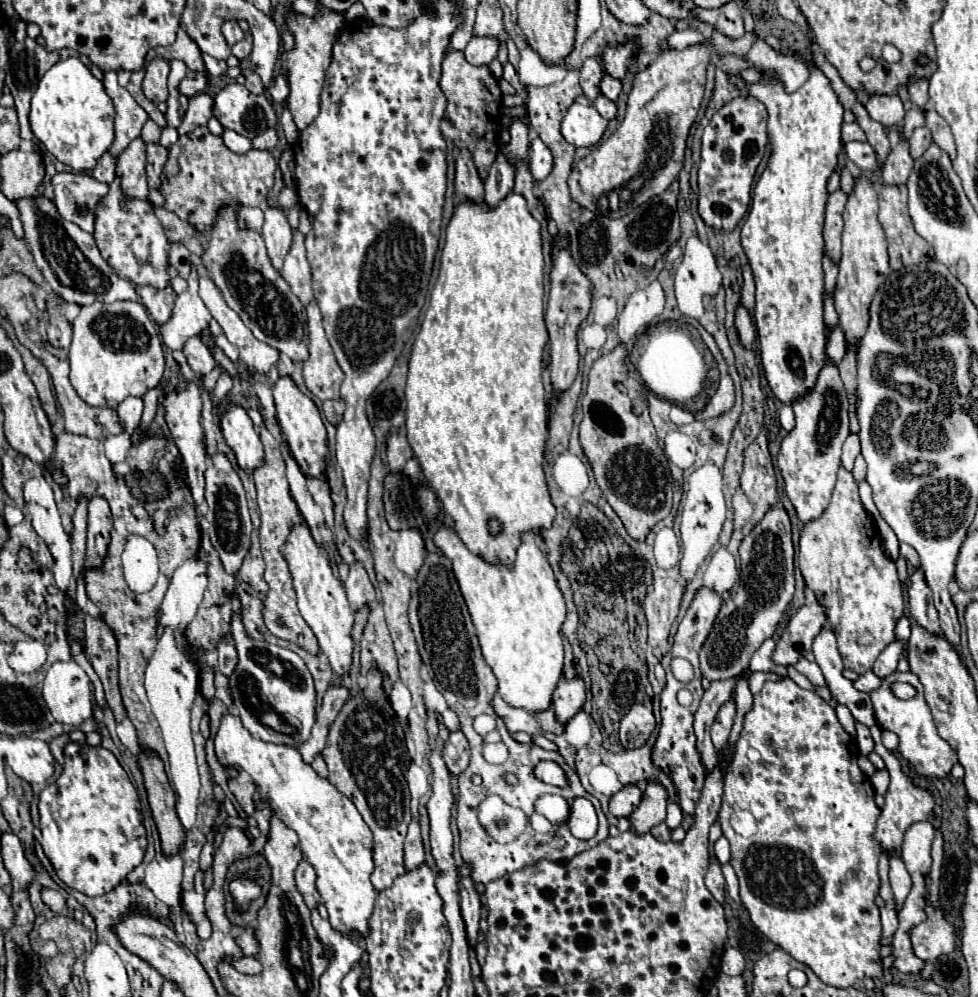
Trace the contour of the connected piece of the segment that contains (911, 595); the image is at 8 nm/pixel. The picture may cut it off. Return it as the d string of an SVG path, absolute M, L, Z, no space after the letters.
M914 568L910 574L910 586L908 586L908 604L910 604L910 616L912 620L922 626L928 634L940 634L938 624L938 610L934 610L930 588L924 580L922 568Z

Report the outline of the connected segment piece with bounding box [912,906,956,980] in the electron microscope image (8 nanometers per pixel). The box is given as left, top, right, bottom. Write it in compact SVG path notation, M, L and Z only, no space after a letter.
M926 906L928 920L912 930L912 946L918 958L926 962L926 968L920 972L920 978L928 980L934 970L934 960L950 954L956 948L954 928L946 922L940 908Z

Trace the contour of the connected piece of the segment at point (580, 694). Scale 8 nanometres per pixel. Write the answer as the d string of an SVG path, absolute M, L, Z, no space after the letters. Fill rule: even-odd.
M576 674L572 680L562 676L552 698L552 708L554 714L558 714L558 722L566 724L582 708L584 700L586 700L584 682L580 680L580 676Z

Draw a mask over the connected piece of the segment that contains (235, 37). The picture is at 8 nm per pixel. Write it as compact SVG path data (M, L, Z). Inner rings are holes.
M226 20L226 22L222 24L222 36L226 38L226 42L228 42L230 46L234 46L238 40L244 38L244 32L240 30L240 26L238 26L236 20Z

